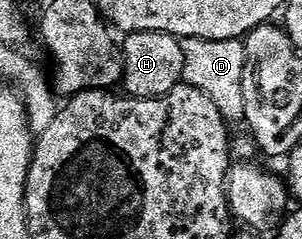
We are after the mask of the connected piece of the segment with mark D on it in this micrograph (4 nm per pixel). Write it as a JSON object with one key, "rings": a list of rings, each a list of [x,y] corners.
{"rings":[[[199,38],[181,39],[182,51],[186,54],[186,67],[182,73],[185,85],[200,88],[208,100],[220,108],[220,116],[224,116],[227,124],[245,123],[244,116],[244,64],[246,63],[245,41],[232,40],[200,40]]]}

